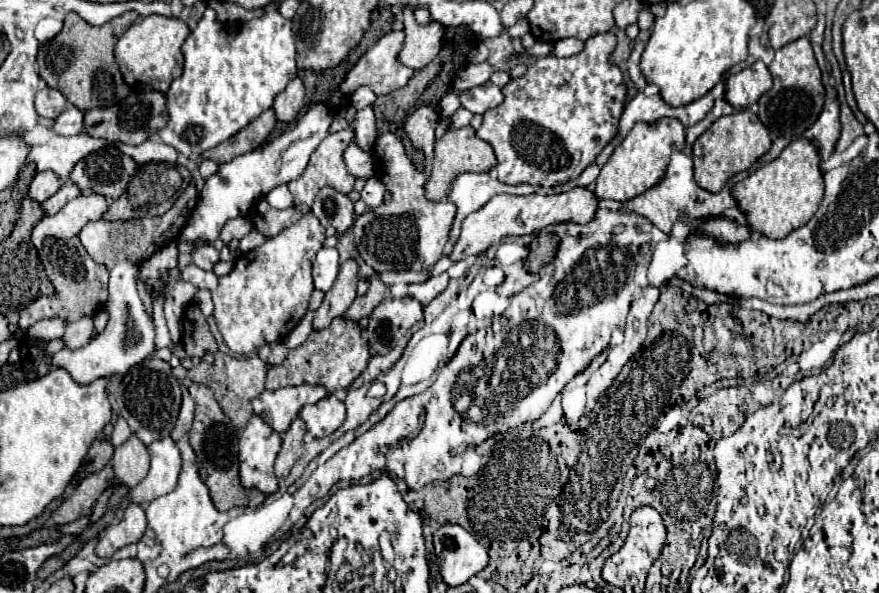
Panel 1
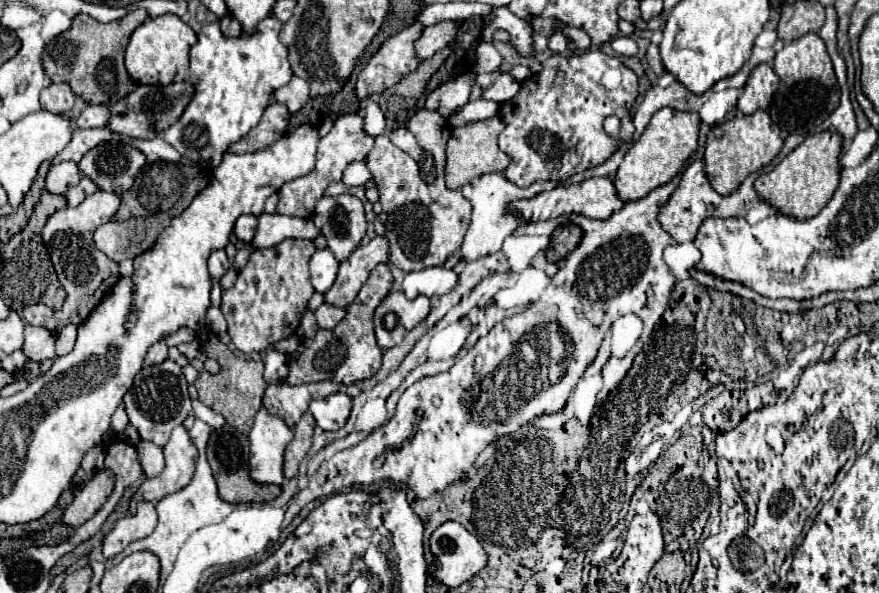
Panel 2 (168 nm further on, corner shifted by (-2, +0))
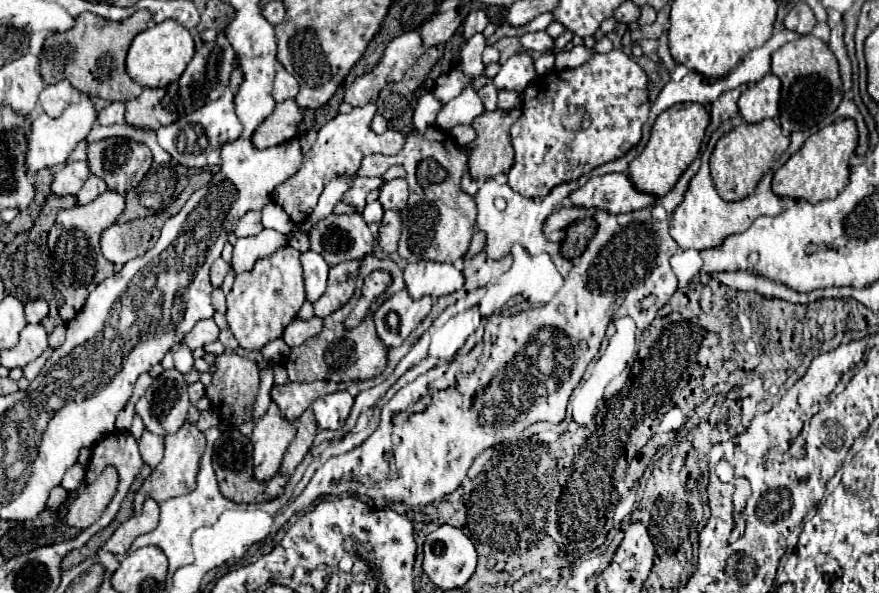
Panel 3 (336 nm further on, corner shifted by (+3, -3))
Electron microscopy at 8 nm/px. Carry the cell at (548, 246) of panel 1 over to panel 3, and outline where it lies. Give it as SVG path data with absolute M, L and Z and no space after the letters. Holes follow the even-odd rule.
M594 220L572 222L566 228L566 236L564 236L564 242L562 242L562 248L560 248L562 256L564 258L580 256L584 252L584 246L588 246L594 232L596 232L596 222Z

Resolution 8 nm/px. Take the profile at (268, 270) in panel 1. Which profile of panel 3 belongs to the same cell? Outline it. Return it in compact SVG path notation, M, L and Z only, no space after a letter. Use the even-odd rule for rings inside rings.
M286 246L268 258L256 260L252 270L236 276L234 288L226 294L226 320L242 350L262 350L270 340L282 336L284 328L298 316L298 310L304 302L300 252L292 246Z

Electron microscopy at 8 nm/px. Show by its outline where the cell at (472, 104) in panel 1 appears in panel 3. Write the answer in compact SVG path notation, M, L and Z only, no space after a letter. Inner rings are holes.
M520 52L508 58L506 64L502 64L500 72L494 76L494 86L496 90L510 90L510 92L522 92L528 82L536 80L534 72L534 60Z

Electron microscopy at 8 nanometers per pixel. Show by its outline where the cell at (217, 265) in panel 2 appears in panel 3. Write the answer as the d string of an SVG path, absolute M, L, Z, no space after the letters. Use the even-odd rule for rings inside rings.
M216 258L216 260L212 262L212 266L210 266L210 282L212 282L214 288L224 282L226 272L228 272L228 264L226 264L222 258Z

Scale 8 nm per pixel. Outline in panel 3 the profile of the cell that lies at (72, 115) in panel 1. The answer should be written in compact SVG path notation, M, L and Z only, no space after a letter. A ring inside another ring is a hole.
M112 102L112 104L106 106L104 110L98 110L96 122L102 124L102 126L122 124L122 122L124 122L124 104L122 104L122 102Z

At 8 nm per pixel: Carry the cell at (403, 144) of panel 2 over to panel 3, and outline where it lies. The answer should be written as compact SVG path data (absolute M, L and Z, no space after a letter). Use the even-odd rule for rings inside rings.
M368 104L362 108L354 108L350 114L338 114L330 122L326 122L318 130L318 140L314 142L314 146L306 152L302 168L292 178L288 178L284 184L280 184L274 190L274 202L284 208L284 212L292 218L294 224L306 222L306 218L314 210L314 206L316 206L320 194L324 190L324 184L338 174L354 176L352 188L343 196L341 201L354 206L359 213L362 213L365 208L367 195L384 185L385 182L382 177L375 177L375 179L359 177L357 174L358 164L361 164L364 156L373 153L386 156L396 155L404 146L406 136L402 136L400 132L396 132L392 128L386 134L372 134L370 132L372 114L376 114L376 106Z

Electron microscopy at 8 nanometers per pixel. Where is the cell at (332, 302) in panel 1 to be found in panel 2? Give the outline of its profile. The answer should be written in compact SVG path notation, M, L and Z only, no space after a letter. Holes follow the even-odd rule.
M375 235L367 245L359 245L349 259L341 261L333 287L325 293L325 303L335 307L347 307L359 293L361 285L369 277L371 269L389 259L389 239Z

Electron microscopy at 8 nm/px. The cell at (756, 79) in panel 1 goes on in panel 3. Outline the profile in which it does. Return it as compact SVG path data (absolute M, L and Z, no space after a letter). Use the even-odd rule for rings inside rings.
M766 74L740 96L738 108L746 122L760 122L764 118L778 116L780 80L774 74Z

